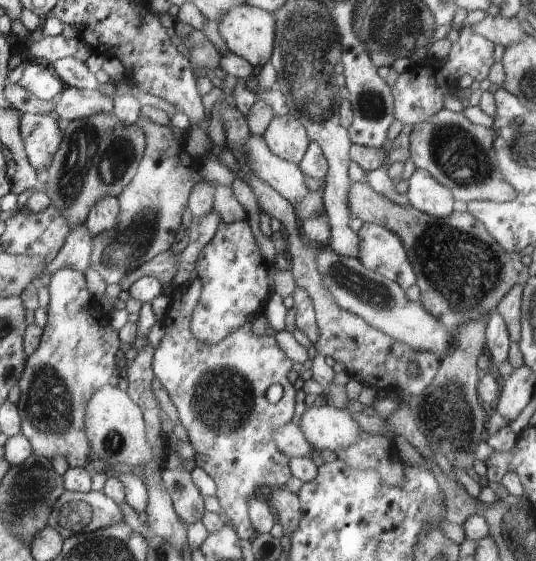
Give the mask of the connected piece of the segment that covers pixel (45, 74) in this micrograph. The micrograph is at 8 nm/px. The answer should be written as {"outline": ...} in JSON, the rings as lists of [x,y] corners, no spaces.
{"outline":[[[26,63],[25,66],[26,69],[17,85],[36,97],[36,100],[50,101],[66,89],[66,85],[57,77],[50,65],[43,67]]]}

